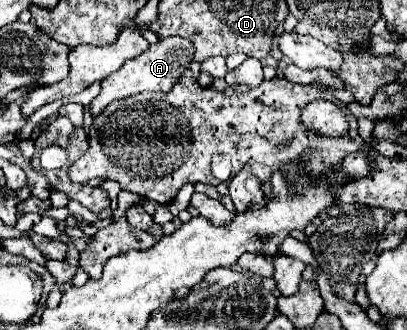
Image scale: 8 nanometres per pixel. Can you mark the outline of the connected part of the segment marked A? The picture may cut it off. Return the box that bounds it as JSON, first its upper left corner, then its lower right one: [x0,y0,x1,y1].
[90,36,194,116]

